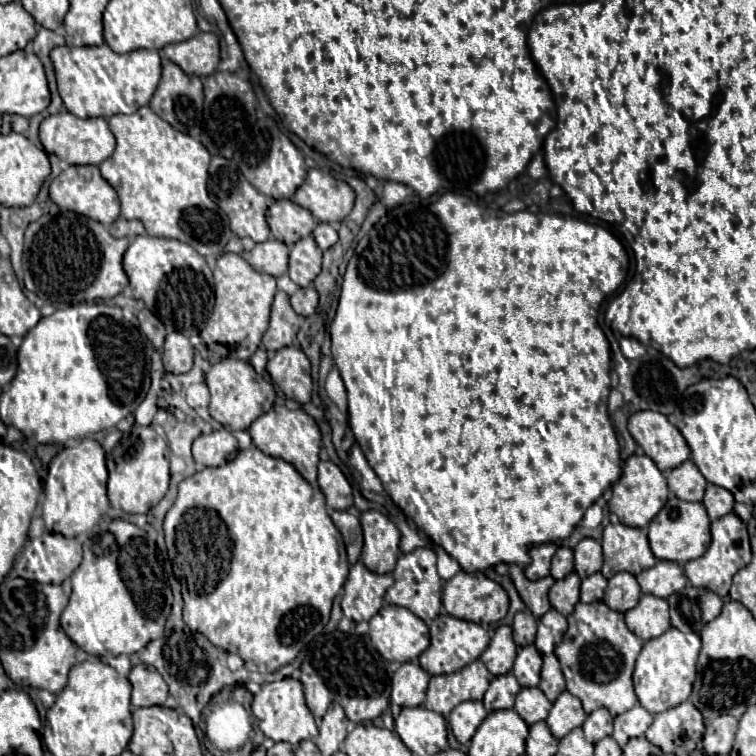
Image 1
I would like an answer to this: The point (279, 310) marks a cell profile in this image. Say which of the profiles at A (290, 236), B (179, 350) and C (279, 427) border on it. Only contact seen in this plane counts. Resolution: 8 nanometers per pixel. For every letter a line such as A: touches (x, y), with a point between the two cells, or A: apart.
A: apart
B: apart
C: apart

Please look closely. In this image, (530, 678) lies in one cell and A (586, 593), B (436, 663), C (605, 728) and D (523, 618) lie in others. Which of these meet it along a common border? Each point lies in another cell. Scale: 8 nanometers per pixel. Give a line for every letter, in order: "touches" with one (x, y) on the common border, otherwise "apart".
A: apart
B: apart
C: apart
D: touches (525, 645)

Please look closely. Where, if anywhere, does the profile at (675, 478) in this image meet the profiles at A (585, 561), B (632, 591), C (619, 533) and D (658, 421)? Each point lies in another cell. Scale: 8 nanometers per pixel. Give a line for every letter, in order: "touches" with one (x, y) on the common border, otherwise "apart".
A: apart
B: apart
C: apart
D: touches (677, 465)

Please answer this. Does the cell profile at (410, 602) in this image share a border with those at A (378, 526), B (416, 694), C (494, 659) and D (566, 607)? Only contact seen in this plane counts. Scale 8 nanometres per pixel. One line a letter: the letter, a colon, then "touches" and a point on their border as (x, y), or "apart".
A: touches (396, 562)
B: apart
C: apart
D: apart

